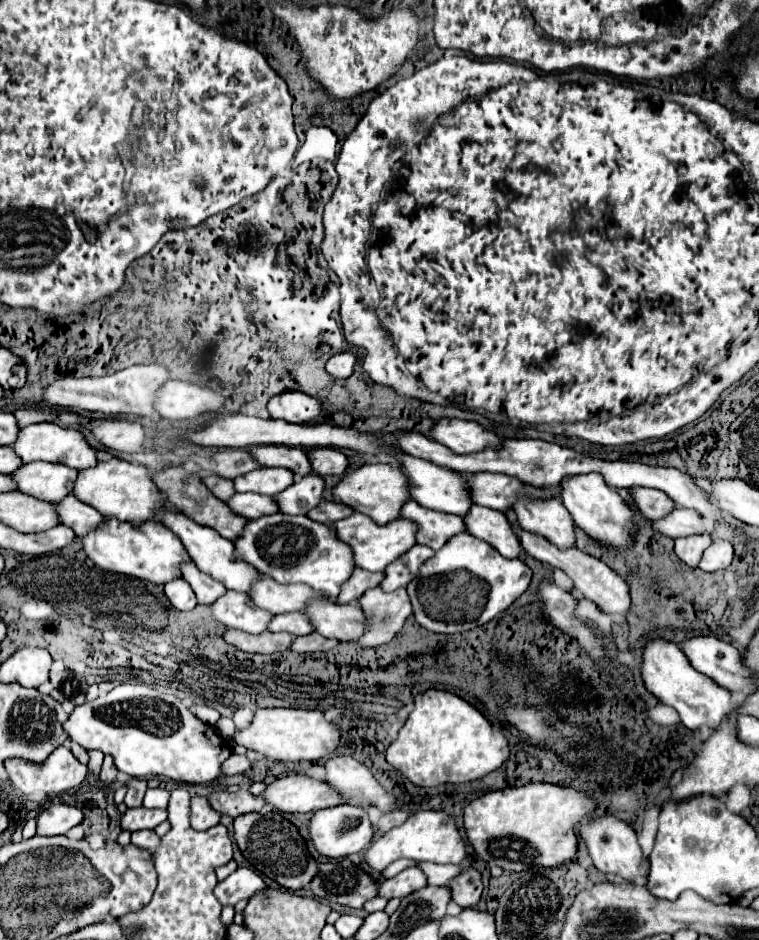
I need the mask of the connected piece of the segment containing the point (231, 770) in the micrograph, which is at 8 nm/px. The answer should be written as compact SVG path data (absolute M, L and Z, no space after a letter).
M231 754L231 756L223 762L223 766L221 766L221 770L223 770L225 776L245 774L249 768L251 768L251 760L249 760L247 756L239 756L239 754Z

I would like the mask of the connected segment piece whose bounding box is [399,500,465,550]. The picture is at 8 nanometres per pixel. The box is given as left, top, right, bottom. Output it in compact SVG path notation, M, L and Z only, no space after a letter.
M407 500L401 506L399 516L415 522L417 524L417 534L415 534L417 544L429 546L433 550L439 550L451 536L465 530L461 516L441 514L437 510L425 510L419 504L413 504L413 500Z

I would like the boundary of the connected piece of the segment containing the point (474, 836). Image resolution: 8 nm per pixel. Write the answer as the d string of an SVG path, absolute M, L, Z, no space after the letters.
M535 782L535 784L519 786L519 788L495 790L495 792L483 794L481 798L473 800L471 804L465 806L463 826L465 826L469 844L473 846L475 854L481 860L495 864L509 872L521 872L521 870L529 870L533 866L547 868L547 866L559 866L559 864L571 860L577 852L577 836L575 836L573 826L591 810L595 810L595 804L583 792L577 792L573 788L555 786L555 784Z

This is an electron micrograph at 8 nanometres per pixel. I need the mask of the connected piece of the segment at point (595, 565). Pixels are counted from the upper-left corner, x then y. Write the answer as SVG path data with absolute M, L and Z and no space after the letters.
M505 512L505 516L507 516L507 520L509 520L509 524L511 524L513 532L515 532L515 536L519 538L523 550L525 550L529 556L533 556L533 558L539 560L539 562L549 564L551 568L563 570L563 572L573 580L575 590L577 590L583 598L587 598L589 602L593 602L595 606L599 606L605 614L627 618L629 608L631 608L631 594L629 594L629 586L627 586L627 582L625 582L623 576L619 576L617 572L613 572L605 562L601 562L601 560L597 560L597 558L581 552L581 550L575 548L575 546L561 550L561 548L557 548L555 544L549 544L549 540L545 540L543 536L537 536L537 534L533 534L533 532L525 532L525 530L517 524L515 512Z

